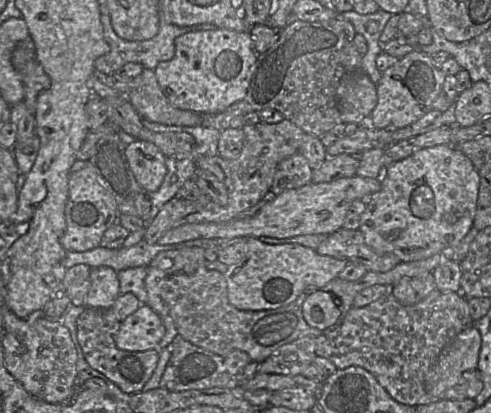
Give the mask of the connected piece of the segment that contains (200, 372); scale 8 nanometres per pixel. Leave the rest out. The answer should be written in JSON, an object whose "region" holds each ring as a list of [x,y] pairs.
{"region":[[[180,334],[171,344],[170,352],[171,358],[161,379],[160,388],[171,392],[238,387],[234,386],[237,375],[252,361],[250,356],[242,350],[234,350],[227,355],[218,355],[192,344]]]}

